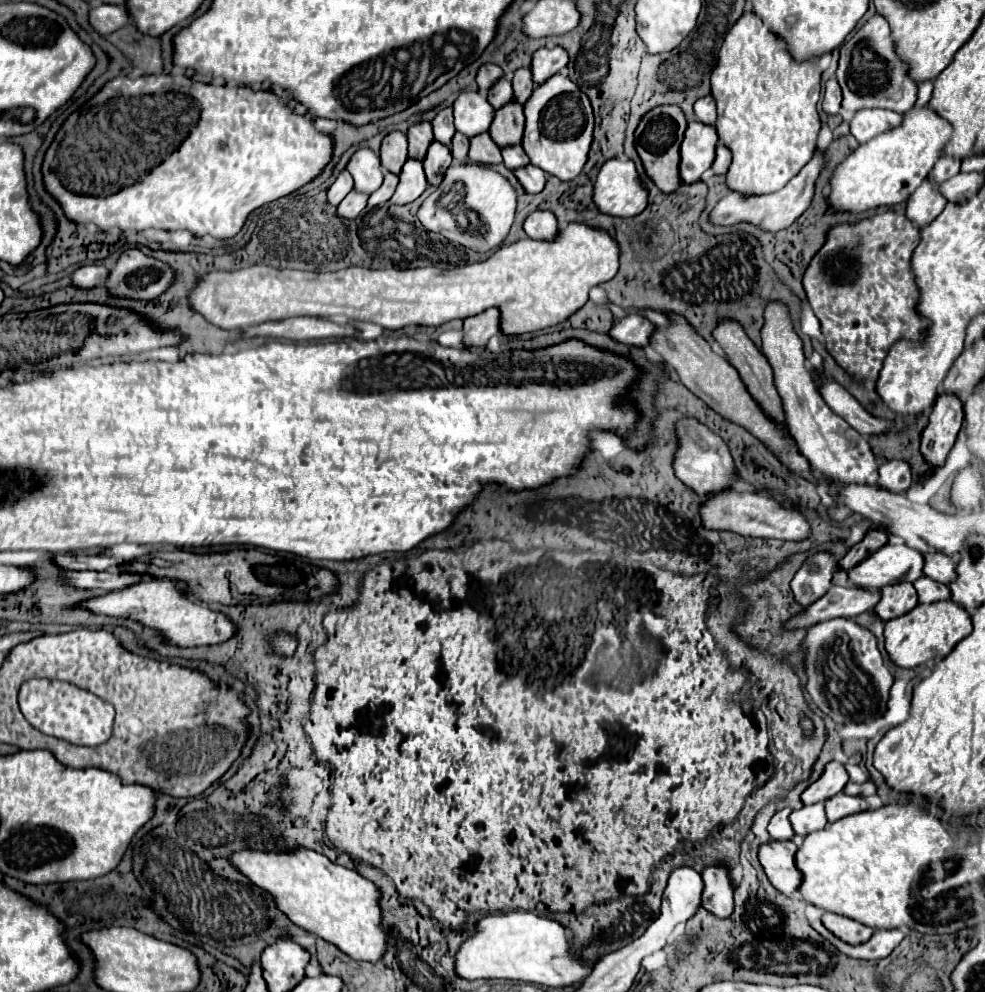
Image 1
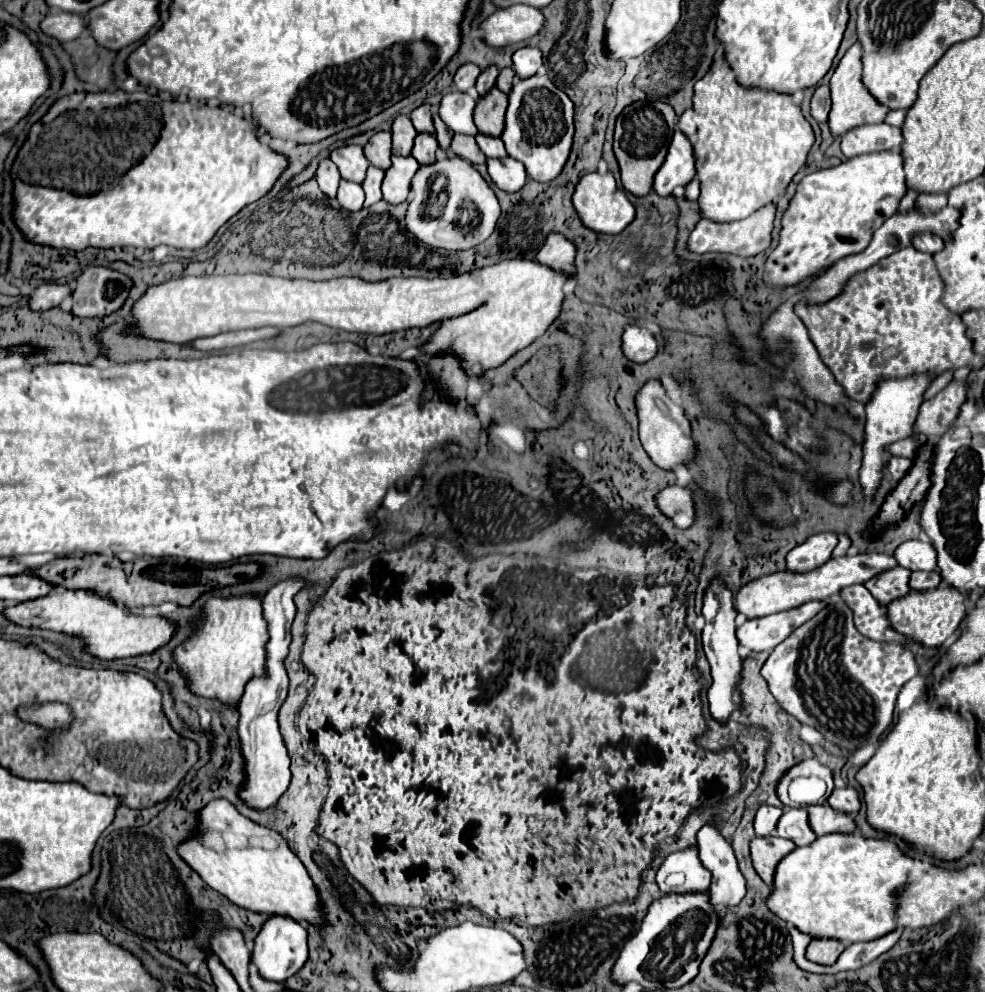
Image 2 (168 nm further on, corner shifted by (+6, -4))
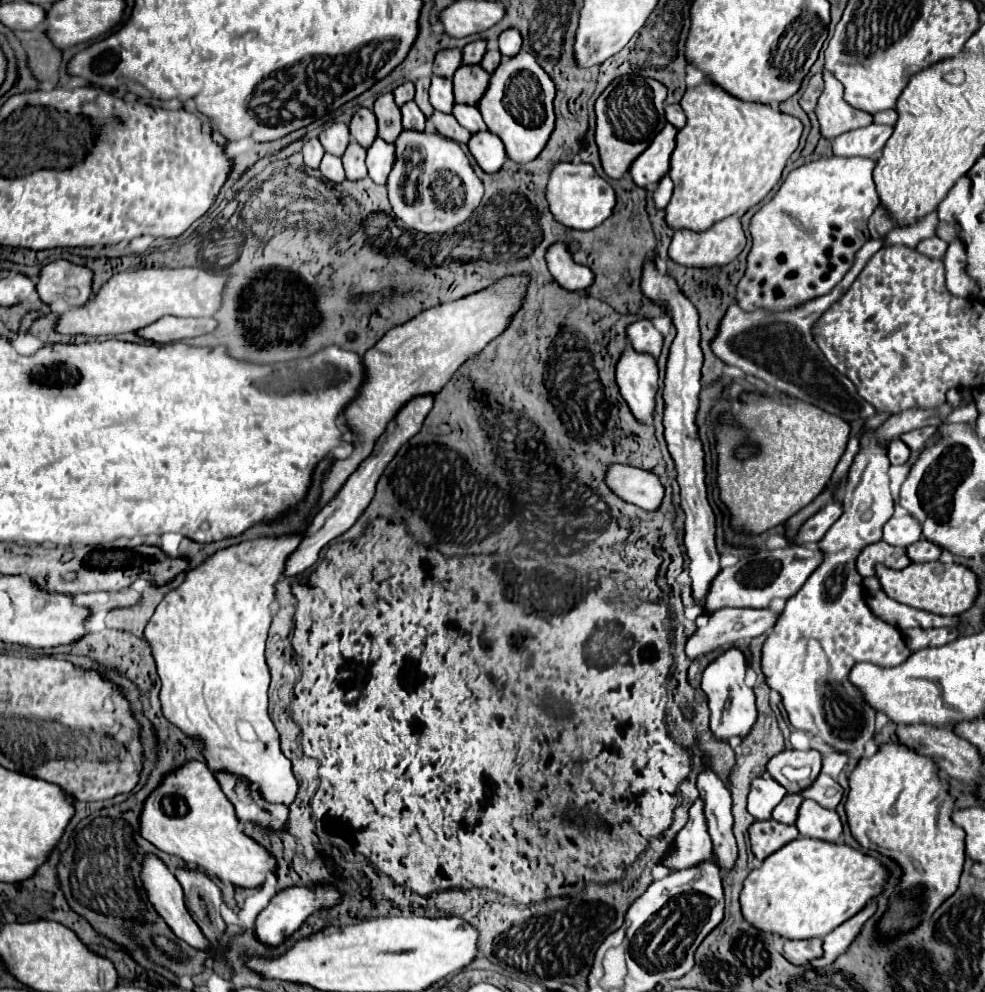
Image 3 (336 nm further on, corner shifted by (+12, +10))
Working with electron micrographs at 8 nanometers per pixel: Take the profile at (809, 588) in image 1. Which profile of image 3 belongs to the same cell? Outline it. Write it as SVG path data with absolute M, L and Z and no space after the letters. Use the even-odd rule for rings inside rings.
M830 502L826 504L820 512L816 512L812 518L808 518L798 536L796 536L796 544L814 544L818 542L828 530L830 526L840 518L842 514L842 502Z

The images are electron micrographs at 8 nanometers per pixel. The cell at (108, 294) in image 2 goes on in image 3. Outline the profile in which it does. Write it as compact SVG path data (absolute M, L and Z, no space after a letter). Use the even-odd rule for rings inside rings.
M56 260L40 270L36 292L44 304L64 300L70 306L82 306L90 298L92 272L84 266Z

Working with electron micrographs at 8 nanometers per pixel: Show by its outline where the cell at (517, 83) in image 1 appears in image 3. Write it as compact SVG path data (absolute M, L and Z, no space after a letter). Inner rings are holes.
M490 48L490 50L486 50L486 54L484 54L480 66L482 66L488 74L492 74L492 70L496 70L498 64L500 64L500 52L498 52L498 48Z

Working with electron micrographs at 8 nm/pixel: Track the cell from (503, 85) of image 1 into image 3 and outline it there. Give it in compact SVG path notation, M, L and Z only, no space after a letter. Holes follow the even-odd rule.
M486 40L470 42L462 48L462 62L464 64L480 64L484 52L486 52Z

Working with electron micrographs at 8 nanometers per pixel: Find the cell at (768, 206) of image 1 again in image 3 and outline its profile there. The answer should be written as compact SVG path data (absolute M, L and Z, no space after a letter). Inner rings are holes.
M730 216L722 222L716 222L710 230L706 232L690 232L690 230L678 230L672 238L672 244L668 248L668 256L686 268L722 268L726 264L730 264L746 246L746 238L742 232L742 224L740 224L740 216Z

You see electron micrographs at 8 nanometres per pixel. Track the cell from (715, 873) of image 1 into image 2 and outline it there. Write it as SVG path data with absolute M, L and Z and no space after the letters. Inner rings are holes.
M704 826L698 832L698 858L712 874L708 888L712 906L736 906L746 894L746 880L738 868L730 844L720 836L714 826Z

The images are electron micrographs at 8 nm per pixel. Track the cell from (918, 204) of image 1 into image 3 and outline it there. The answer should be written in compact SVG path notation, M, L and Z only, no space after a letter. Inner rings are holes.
M928 238L928 240L922 240L916 248L920 254L928 256L928 258L936 258L936 260L942 260L944 254L946 254L946 242L942 238Z

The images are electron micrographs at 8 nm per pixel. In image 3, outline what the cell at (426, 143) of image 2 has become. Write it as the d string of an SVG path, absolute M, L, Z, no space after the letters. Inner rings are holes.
M406 102L404 106L400 106L402 112L402 126L408 130L424 130L424 114L420 112L420 108L416 106L416 102Z

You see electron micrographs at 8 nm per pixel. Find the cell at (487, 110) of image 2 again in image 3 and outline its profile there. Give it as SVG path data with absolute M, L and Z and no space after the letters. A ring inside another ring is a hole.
M462 64L460 70L456 70L452 82L454 82L454 100L476 106L476 100L480 100L480 94L484 94L488 86L488 72L484 72L480 64L476 66Z

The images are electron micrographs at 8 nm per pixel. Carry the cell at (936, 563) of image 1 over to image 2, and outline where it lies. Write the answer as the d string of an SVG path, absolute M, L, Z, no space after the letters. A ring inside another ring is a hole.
M908 540L898 546L894 552L894 558L902 568L908 570L922 570L922 572L932 572L936 570L936 552L934 546L922 540Z

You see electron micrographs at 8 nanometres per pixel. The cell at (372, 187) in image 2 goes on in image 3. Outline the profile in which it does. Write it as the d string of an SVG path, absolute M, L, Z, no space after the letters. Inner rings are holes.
M350 140L346 152L342 154L342 166L344 166L348 180L360 180L360 178L368 176L368 170L364 166L364 154L366 154L366 150L358 142Z

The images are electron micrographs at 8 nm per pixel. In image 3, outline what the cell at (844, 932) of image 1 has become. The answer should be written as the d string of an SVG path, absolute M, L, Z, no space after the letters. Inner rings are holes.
M820 938L812 940L796 940L796 942L784 942L782 946L782 956L792 962L794 966L808 966L810 960L822 956L822 946Z

